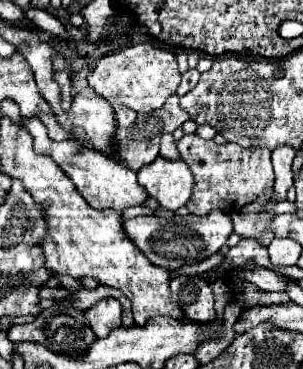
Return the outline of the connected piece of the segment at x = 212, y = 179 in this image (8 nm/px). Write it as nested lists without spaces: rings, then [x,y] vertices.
[[[192,133],[178,141],[178,151],[182,161],[194,173],[194,197],[188,203],[188,209],[194,215],[206,215],[216,209],[224,213],[236,213],[236,209],[256,201],[266,189],[274,185],[274,171],[268,149],[244,149],[236,143],[216,145],[214,141],[206,141]]]

